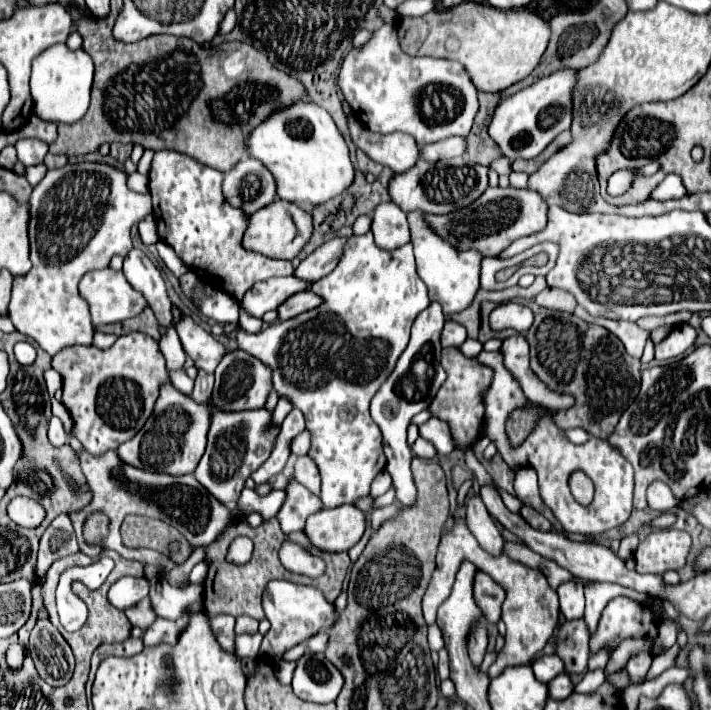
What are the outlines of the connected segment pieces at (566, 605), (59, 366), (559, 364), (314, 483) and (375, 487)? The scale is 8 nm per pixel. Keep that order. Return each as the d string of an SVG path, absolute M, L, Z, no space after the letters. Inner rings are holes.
M570 580L570 582L562 582L562 586L556 592L560 598L560 612L566 616L566 620L582 618L582 614L584 614L582 586L578 586L578 582Z
M130 332L120 336L108 350L100 350L96 346L72 346L64 348L52 358L52 368L62 374L64 380L64 396L62 404L72 414L74 420L74 436L84 444L86 452L98 456L108 450L116 450L122 442L134 438L134 434L144 426L154 410L154 402L158 400L160 388L170 382L168 370L164 364L164 356L150 336L142 332Z
M528 302L528 306L534 312L534 324L530 328L530 340L528 340L532 370L552 390L568 392L576 398L574 408L554 414L554 422L564 430L580 426L596 438L602 438L602 440L608 438L614 432L614 426L618 424L618 418L624 414L624 410L630 406L630 402L634 402L634 398L640 390L640 360L626 356L622 342L602 326L588 324L582 318L568 314L568 312L556 312L556 310L552 312L550 308L542 308L536 302Z
M308 454L296 458L296 462L294 462L294 480L300 482L302 486L306 486L316 496L320 494L320 474L318 474L318 468L314 466L314 460Z
M382 470L376 478L374 478L374 482L372 482L372 490L370 490L370 494L374 496L374 498L378 498L378 496L382 496L388 488L392 486L392 478L390 478L390 474L386 472L386 470Z

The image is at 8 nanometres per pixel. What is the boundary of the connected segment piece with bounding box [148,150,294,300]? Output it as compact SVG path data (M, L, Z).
M158 150L148 178L160 240L172 246L182 262L208 286L242 300L254 282L294 274L290 260L266 258L264 254L242 246L250 216L222 198L224 174L220 170L204 166L198 160L174 150Z

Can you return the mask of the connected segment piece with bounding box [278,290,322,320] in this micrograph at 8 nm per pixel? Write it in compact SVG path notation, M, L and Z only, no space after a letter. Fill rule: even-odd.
M304 290L300 294L294 294L292 298L288 298L280 308L278 308L278 320L288 320L294 318L306 310L314 310L322 304L322 298L318 294L314 294L312 290Z

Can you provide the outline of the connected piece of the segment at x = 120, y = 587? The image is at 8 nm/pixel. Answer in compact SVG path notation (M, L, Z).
M130 576L114 582L108 592L108 600L120 610L136 604L144 596L148 596L148 580L146 578L130 578Z

